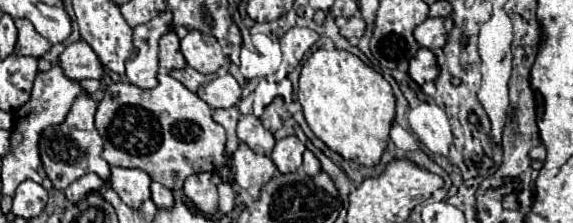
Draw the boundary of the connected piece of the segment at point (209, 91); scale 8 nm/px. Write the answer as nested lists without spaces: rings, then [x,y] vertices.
[[[223,73],[223,75],[215,77],[213,81],[201,85],[197,89],[197,95],[205,103],[209,103],[213,109],[233,107],[241,101],[241,87],[231,73]]]

